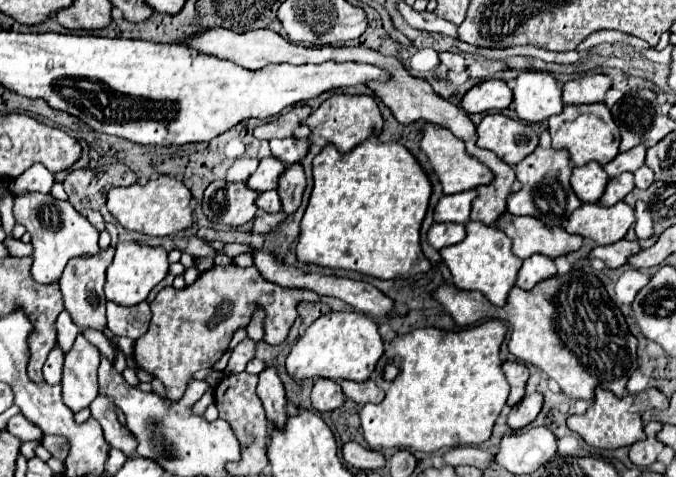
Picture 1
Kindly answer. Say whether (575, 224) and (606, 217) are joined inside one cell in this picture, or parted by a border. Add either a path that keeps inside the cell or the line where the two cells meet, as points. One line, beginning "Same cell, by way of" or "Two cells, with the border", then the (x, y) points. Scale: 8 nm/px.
Same cell, by way of (598, 212)

